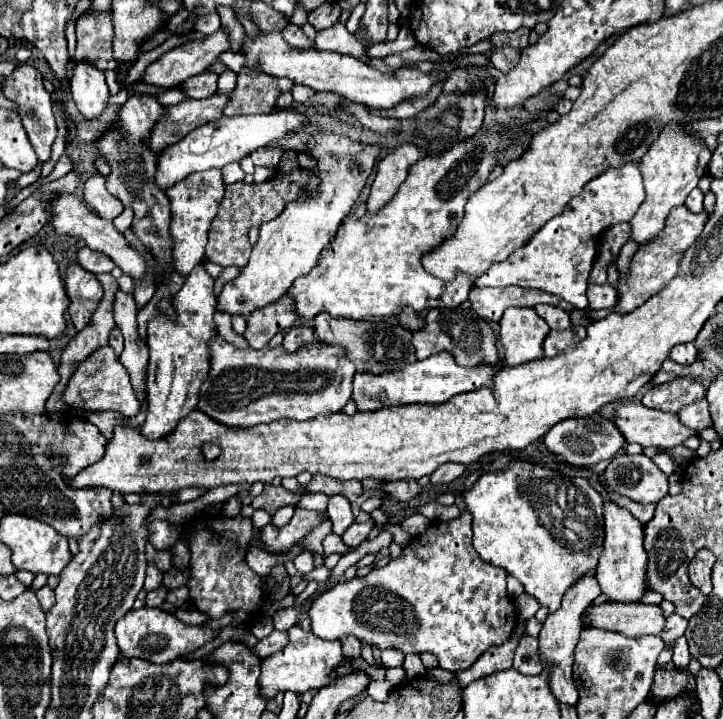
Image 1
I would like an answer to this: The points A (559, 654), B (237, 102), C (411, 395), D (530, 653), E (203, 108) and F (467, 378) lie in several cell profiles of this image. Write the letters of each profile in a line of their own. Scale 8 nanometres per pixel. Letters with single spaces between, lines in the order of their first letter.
A
B
C F
D
E

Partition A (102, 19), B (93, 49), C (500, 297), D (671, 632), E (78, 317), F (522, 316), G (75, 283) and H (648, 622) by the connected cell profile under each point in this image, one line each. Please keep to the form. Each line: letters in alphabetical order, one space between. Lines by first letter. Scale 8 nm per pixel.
A B
C
D
E G
F
H

